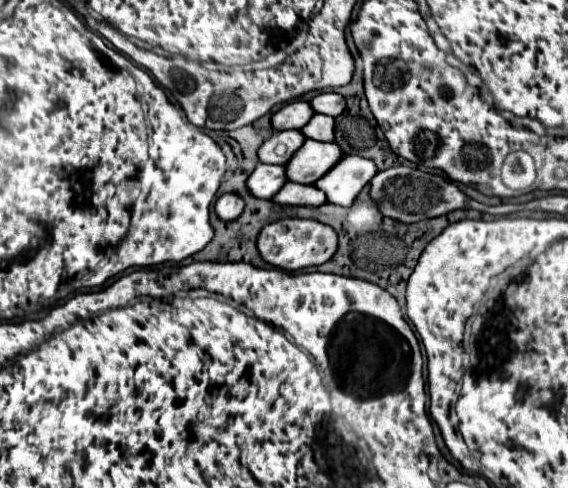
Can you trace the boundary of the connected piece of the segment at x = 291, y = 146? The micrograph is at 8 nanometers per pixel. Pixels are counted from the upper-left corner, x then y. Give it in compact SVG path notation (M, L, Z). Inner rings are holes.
M278 131L258 149L258 159L270 165L286 165L306 139L300 131Z

